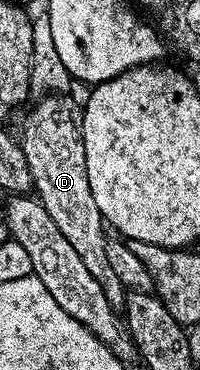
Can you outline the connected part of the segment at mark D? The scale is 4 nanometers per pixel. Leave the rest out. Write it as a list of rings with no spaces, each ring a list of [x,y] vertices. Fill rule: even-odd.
[[[49,93],[42,96],[43,99],[27,115],[21,144],[28,168],[31,169],[37,197],[47,213],[54,218],[60,233],[82,258],[91,277],[99,282],[107,301],[119,311],[125,306],[127,289],[108,264],[105,247],[107,237],[102,233],[105,223],[87,179],[87,159],[82,133],[84,108],[71,96],[69,93]]]

